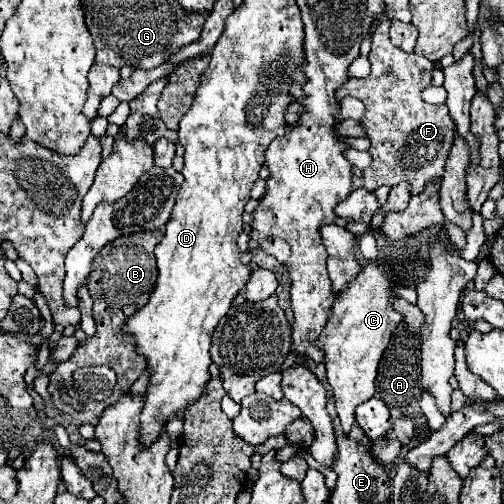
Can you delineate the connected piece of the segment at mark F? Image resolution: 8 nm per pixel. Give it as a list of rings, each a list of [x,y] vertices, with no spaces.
[[[382,16],[372,36],[372,50],[368,60],[372,62],[370,76],[362,80],[348,80],[342,90],[348,90],[354,98],[366,104],[366,116],[362,126],[370,138],[372,166],[364,170],[364,188],[374,192],[378,186],[402,181],[408,184],[426,184],[434,174],[444,172],[446,156],[454,144],[456,124],[448,114],[448,106],[432,106],[422,100],[422,90],[430,84],[434,64],[418,54],[406,54],[390,42],[388,36],[390,18]]]

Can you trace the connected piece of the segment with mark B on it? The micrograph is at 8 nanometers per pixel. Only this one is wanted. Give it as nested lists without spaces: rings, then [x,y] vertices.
[[[150,230],[150,232],[134,232],[128,236],[120,236],[114,242],[106,244],[100,254],[94,258],[92,262],[92,272],[90,272],[90,280],[88,280],[88,292],[94,300],[94,320],[96,320],[96,334],[92,338],[88,338],[84,344],[78,346],[78,350],[72,354],[70,360],[58,364],[58,368],[50,374],[50,394],[54,404],[64,412],[64,400],[62,394],[58,390],[58,386],[62,386],[62,382],[66,380],[70,384],[70,376],[76,368],[82,366],[98,366],[98,364],[106,364],[110,366],[116,376],[118,376],[118,384],[112,390],[114,396],[104,400],[104,408],[112,402],[118,400],[118,396],[126,390],[130,390],[130,386],[138,380],[138,376],[142,374],[142,370],[146,368],[146,356],[140,356],[136,352],[136,344],[134,344],[134,336],[124,332],[124,324],[126,320],[138,312],[142,306],[148,304],[148,298],[156,286],[156,278],[158,278],[158,270],[156,270],[156,258],[154,258],[154,246],[162,240],[162,232],[160,230]]]

